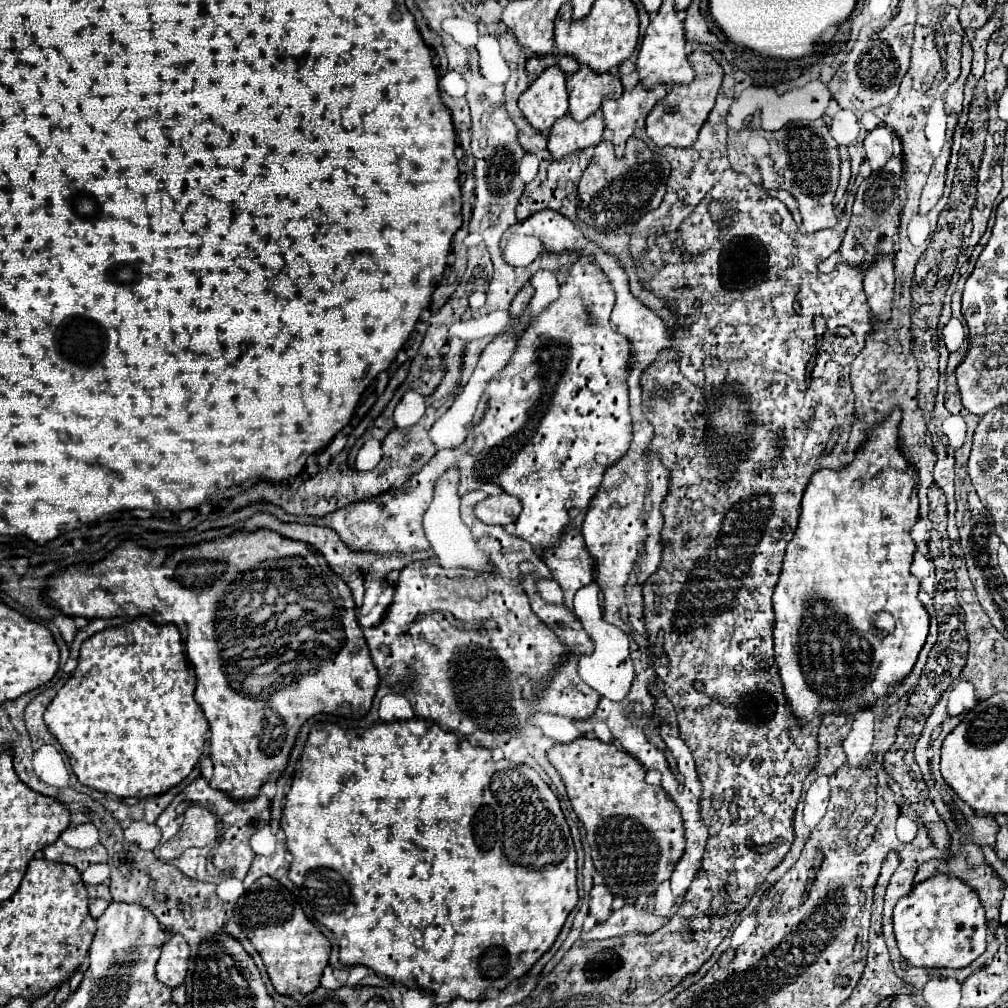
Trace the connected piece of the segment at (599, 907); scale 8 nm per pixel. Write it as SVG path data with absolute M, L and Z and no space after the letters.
M594 884L590 890L590 914L602 922L612 912L612 894L604 884Z

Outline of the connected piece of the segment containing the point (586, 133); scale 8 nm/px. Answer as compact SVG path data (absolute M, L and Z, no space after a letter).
M570 116L560 118L548 134L548 152L552 158L564 158L568 154L578 154L602 140L604 120L590 116L584 122L574 122Z

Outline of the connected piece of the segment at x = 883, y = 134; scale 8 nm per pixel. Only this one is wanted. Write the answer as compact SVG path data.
M878 126L864 138L864 148L872 170L880 170L892 156L892 132L886 126Z

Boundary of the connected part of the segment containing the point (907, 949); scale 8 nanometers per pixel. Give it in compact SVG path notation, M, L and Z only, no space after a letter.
M938 874L934 878L928 878L914 886L914 890L900 898L900 902L894 906L894 934L898 942L900 954L912 964L912 966L924 966L924 968L964 968L970 966L984 950L986 950L986 918L984 918L984 906L978 900L978 894L960 882L954 876Z

